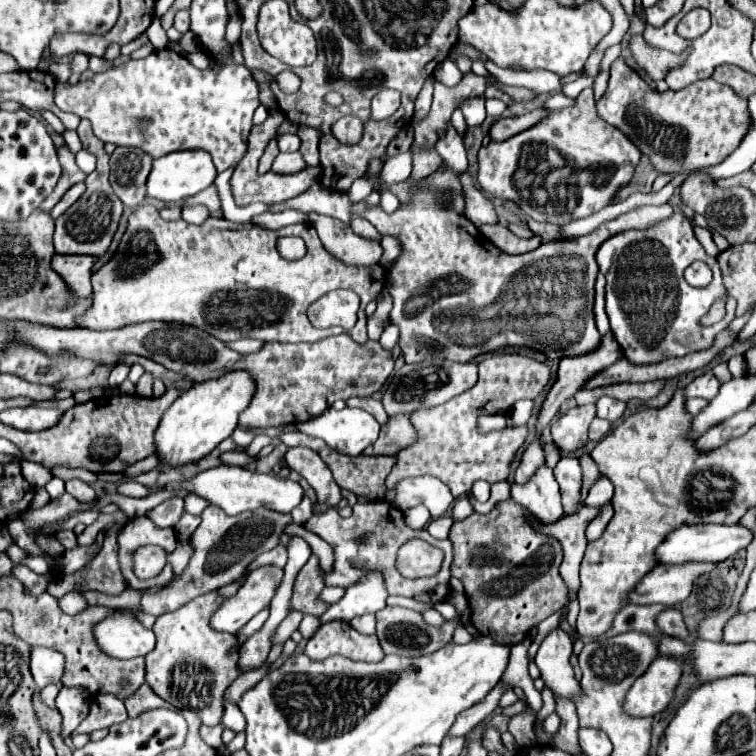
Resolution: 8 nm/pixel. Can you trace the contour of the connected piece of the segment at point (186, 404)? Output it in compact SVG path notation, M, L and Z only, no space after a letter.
M241 370L227 372L213 380L195 382L171 404L155 434L157 452L163 456L165 464L183 466L207 456L213 448L217 448L225 438L233 434L239 424L239 414L249 406L253 394L255 380Z

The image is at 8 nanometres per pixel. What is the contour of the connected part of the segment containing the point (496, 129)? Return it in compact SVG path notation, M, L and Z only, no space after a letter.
M539 108L533 112L527 112L523 116L513 116L513 118L499 118L491 128L489 128L489 138L499 142L499 140L507 140L531 126L535 126L537 122L541 122L543 118L549 116L549 110Z

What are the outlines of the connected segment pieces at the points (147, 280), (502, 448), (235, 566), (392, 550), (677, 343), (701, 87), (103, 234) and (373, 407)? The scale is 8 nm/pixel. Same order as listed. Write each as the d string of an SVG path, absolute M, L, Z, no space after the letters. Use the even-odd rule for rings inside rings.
M145 202L143 206L139 206L139 210L131 214L127 232L117 248L117 254L101 270L93 274L91 282L93 282L95 304L91 306L91 310L87 310L87 314L79 318L79 324L89 330L113 330L135 322L167 320L167 322L193 324L223 342L239 340L247 336L261 342L317 342L321 338L337 336L343 330L313 328L307 318L307 308L311 302L315 302L317 298L321 298L331 290L349 288L357 292L361 298L359 320L349 334L357 344L365 344L367 342L365 306L381 296L381 290L387 284L387 270L381 268L379 264L369 268L343 264L341 260L337 260L333 254L325 250L315 228L309 222L285 226L279 230L267 230L253 222L237 224L225 218L209 218L203 226L195 226L195 224L187 224L185 220L167 222L159 216L155 206ZM281 236L303 238L307 242L307 254L299 260L285 260L277 252L277 238Z
M489 354L479 362L479 382L471 390L451 398L441 406L419 408L411 414L417 440L397 452L395 466L385 480L385 486L395 488L405 478L431 474L449 486L453 498L461 498L471 492L477 480L485 480L489 484L507 480L511 462L517 450L525 444L529 430L527 426L511 426L481 434L477 430L477 420L481 414L485 414L485 408L491 408L491 414L507 414L517 400L535 399L549 388L551 370L547 364L527 354Z
M207 506L201 514L201 524L191 536L193 556L189 558L187 568L181 576L169 582L169 586L161 590L143 590L141 592L141 608L153 616L161 616L165 612L173 612L181 608L185 602L209 592L223 588L235 580L239 580L249 564L263 552L273 550L279 544L279 534L283 528L293 522L291 514L279 514L271 510L261 510L261 516L255 512L243 512L239 516L227 516L217 506Z
M373 500L369 504L355 504L353 514L349 518L341 518L339 512L331 507L331 510L327 510L325 514L313 514L305 522L305 528L333 546L335 566L333 566L333 572L325 576L327 586L349 588L349 586L357 584L365 574L379 572L385 580L385 588L387 588L389 594L399 594L399 596L409 596L409 598L419 598L421 594L433 594L433 602L441 602L449 596L449 580L451 580L449 566L453 562L453 542L449 538L447 540L437 540L425 528L421 528L421 530L409 528L403 520L401 510L397 510L393 504L389 504L385 500ZM357 536L367 536L367 540L357 544L355 542ZM409 538L423 538L423 540L427 540L427 542L445 550L443 570L435 578L407 580L401 574L397 574L395 554L397 554L397 548Z
M675 212L667 222L661 222L651 230L627 230L611 236L607 242L601 244L597 252L597 262L599 270L607 278L607 316L611 322L611 332L615 334L617 342L623 348L623 356L631 364L653 364L671 356L691 354L693 350L707 350L707 346L711 346L711 342L715 340L715 334L725 330L735 318L735 300L727 296L719 264L715 258L709 258L705 254L703 246L695 238L691 220L683 212ZM695 260L707 262L709 268L713 270L713 282L705 288L693 288L683 278L685 268ZM723 296L727 310L725 318L719 322L719 326L701 326L699 320L709 312L711 304Z
M617 58L611 64L609 88L595 106L599 118L623 130L623 134L627 134L639 150L649 156L657 172L669 174L681 174L723 162L739 146L749 126L747 100L733 94L729 86L707 78L677 92L657 92L649 88L649 84L629 68L623 58Z
M81 120L77 134L83 142L83 150L91 152L97 156L97 168L87 176L85 184L87 190L85 194L63 214L55 220L55 236L53 236L53 244L57 254L105 254L113 242L113 236L117 232L119 226L119 218L123 214L123 204L119 202L119 198L115 196L115 192L111 190L109 184L109 156L103 150L103 142L93 134L91 124L87 120Z
M367 396L367 398L351 398L351 400L347 400L347 406L357 406L357 408L367 410L369 414L373 414L380 425L384 425L388 421L388 415L379 398L373 398L373 396Z

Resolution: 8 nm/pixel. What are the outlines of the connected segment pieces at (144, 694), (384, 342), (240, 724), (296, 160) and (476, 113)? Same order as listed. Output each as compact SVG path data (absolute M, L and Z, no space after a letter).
M143 684L131 698L127 698L125 708L129 712L129 718L135 718L147 710L155 710L155 708L173 708L169 702L161 700L147 684Z
M387 326L385 330L383 330L383 334L381 334L381 338L379 338L379 344L385 348L385 350L393 350L395 346L397 346L397 342L399 342L399 328L397 326Z
M225 700L225 714L223 714L221 722L225 724L225 728L231 728L235 732L245 732L245 726L247 726L243 712L237 706L229 704L227 700Z
M293 152L293 154L281 154L275 158L273 162L273 172L279 172L279 174L291 174L295 170L303 170L303 156L299 152Z
M483 95L461 102L459 110L465 114L467 126L481 126L486 118L485 102L486 98Z

